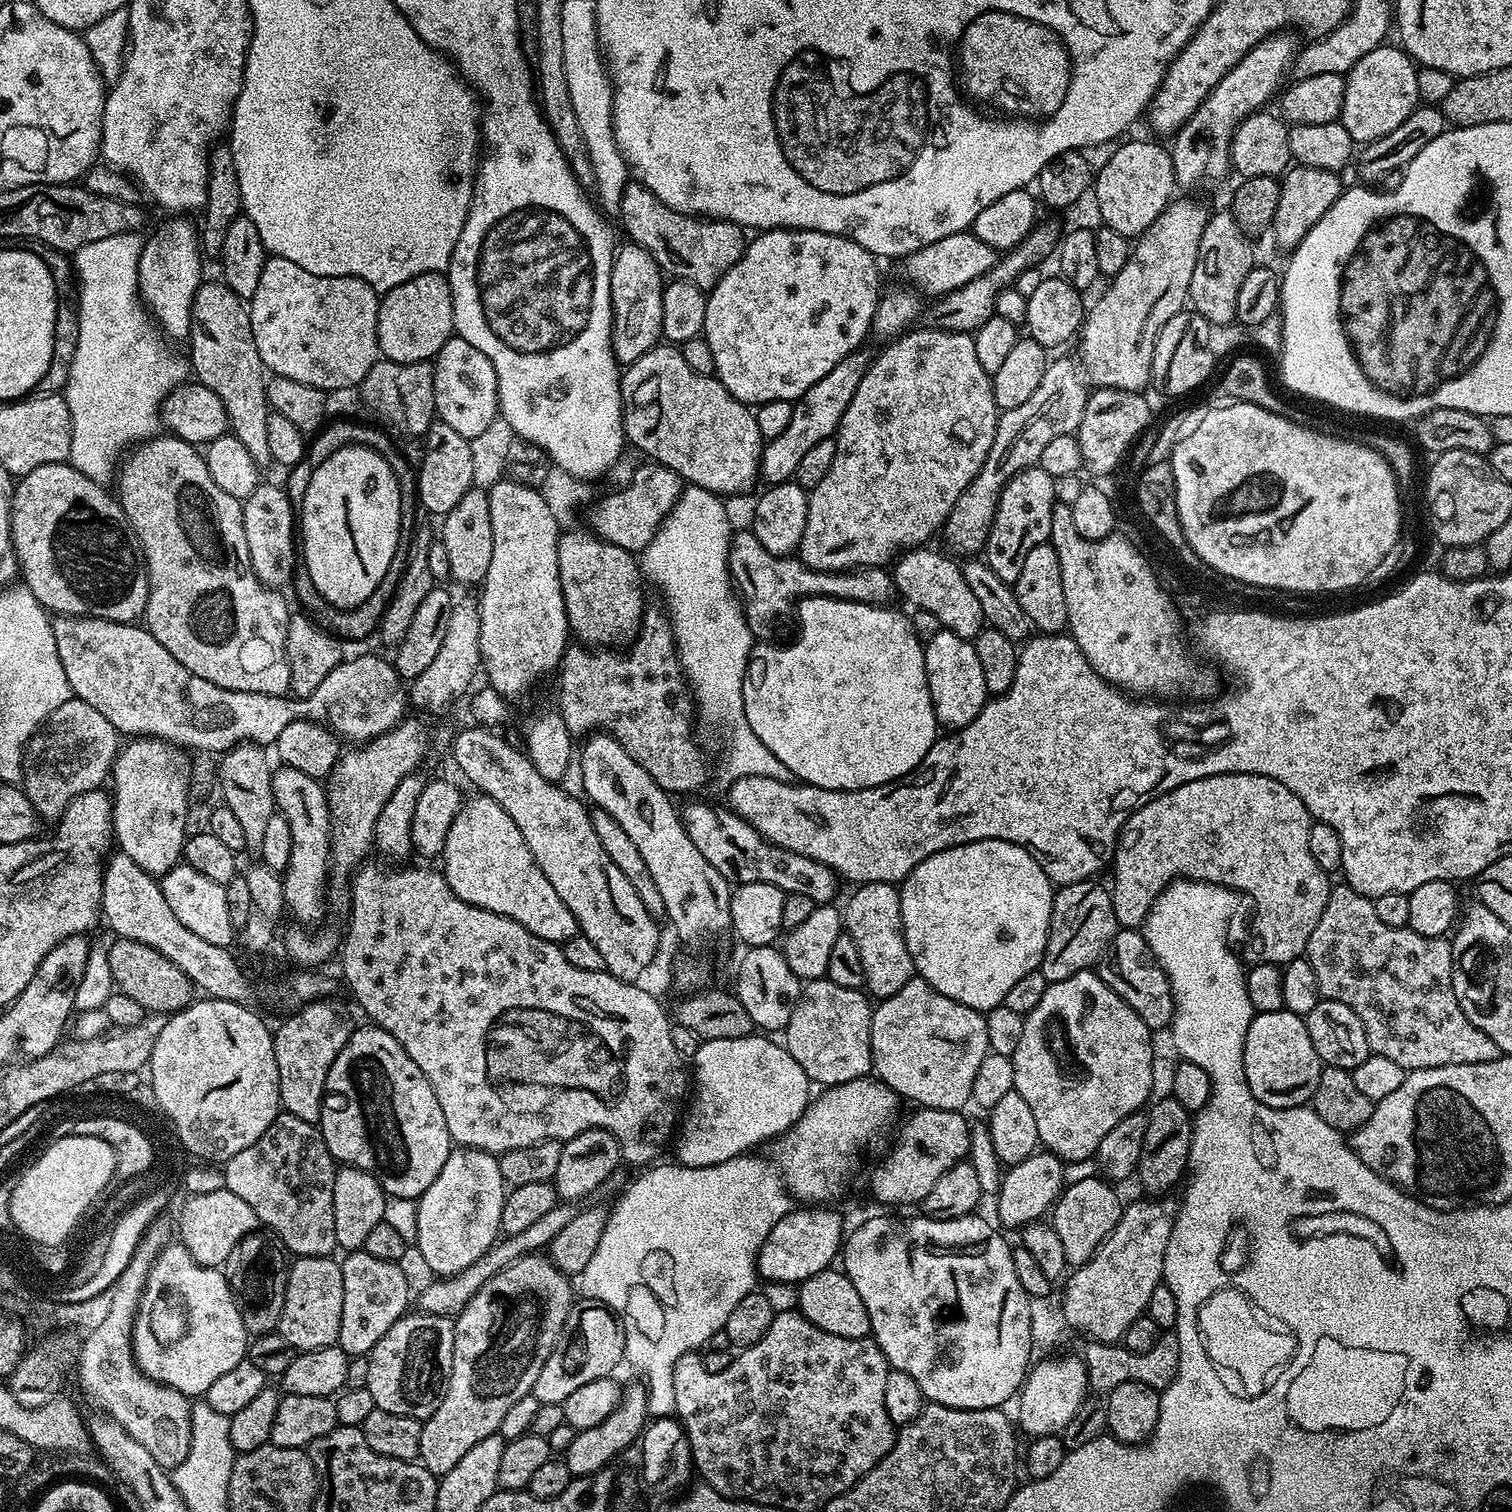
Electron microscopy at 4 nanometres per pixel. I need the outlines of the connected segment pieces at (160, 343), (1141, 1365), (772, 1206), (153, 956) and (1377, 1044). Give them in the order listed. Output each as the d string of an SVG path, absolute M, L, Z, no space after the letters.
M127 232L102 238L102 242L90 242L90 246L82 246L74 253L74 276L78 281L80 321L78 350L74 350L70 378L62 393L64 401L68 403L72 423L68 460L73 468L86 474L86 478L103 485L109 483L108 479L111 476L113 479L114 469L125 449L137 442L150 440L161 431L165 400L173 388L185 383L190 376L189 361L185 357L183 360L182 357L175 356L167 348L169 345L165 337L140 299L138 258L141 247L141 237L137 233Z
M1165 1331L1158 1338L1152 1350L1146 1354L1131 1353L1116 1342L1088 1342L1082 1355L1084 1369L1088 1371L1088 1387L1093 1393L1107 1394L1114 1386L1122 1386L1122 1382L1137 1380L1146 1382L1146 1386L1157 1390L1169 1388L1177 1379L1176 1371L1180 1368L1182 1350L1178 1346L1175 1331Z
M756 1154L735 1156L733 1160L727 1160L721 1164L715 1164L709 1168L686 1168L679 1163L664 1164L661 1168L649 1167L636 1181L629 1183L619 1193L617 1202L608 1212L608 1221L604 1223L604 1233L598 1242L598 1250L594 1250L594 1258L586 1262L586 1270L578 1277L578 1288L585 1292L592 1302L599 1302L606 1308L611 1308L618 1317L624 1329L624 1355L627 1363L632 1363L646 1381L648 1389L648 1415L652 1418L668 1418L676 1411L674 1402L674 1366L682 1354L703 1349L708 1339L715 1331L723 1329L726 1318L734 1311L734 1306L746 1298L757 1287L758 1273L756 1270L756 1257L760 1254L761 1246L766 1242L770 1230L788 1212L793 1211L794 1200L790 1195L781 1173L767 1159L759 1160Z
M115 939L109 958L115 987L138 1002L147 1013L166 1016L191 1003L190 994L194 992L191 981L168 958L145 943Z
M1351 890L1345 893L1344 900L1328 903L1318 926L1314 926L1306 959L1315 991L1323 999L1342 1002L1358 1014L1362 1030L1366 1030L1369 1053L1390 1058L1390 1062L1398 1062L1398 1066L1406 1070L1485 1064L1500 1059L1500 1047L1472 1023L1461 997L1456 997L1454 972L1452 976L1453 945L1438 936L1418 934L1410 927L1386 925L1379 920L1376 905L1369 897L1357 896Z

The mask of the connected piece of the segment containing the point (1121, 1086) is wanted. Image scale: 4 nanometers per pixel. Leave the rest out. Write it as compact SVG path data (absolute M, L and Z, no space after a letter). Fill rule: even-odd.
M1092 970L1074 973L1065 981L1049 983L1046 994L1042 994L1042 1002L1038 1002L1038 1006L1034 1006L1034 1010L1030 1010L1023 1019L1022 1036L1018 1041L1017 1049L1011 1056L1013 1089L1026 1102L1026 1106L1030 1106L1030 1114L1034 1114L1034 1123L1038 1126L1040 1144L1049 1153L1064 1162L1084 1160L1087 1156L1088 1159L1095 1157L1098 1142L1102 1142L1102 1138L1106 1138L1106 1134L1110 1134L1110 1130L1114 1130L1114 1126L1118 1126L1118 1122L1122 1122L1122 1118L1141 1111L1149 1103L1148 1095L1152 1092L1153 1033L1146 1026L1146 1022L1142 1022L1142 1018L1138 1018L1138 1014L1134 1014L1130 1005L1122 998L1118 998L1118 994L1114 994L1114 990L1110 990L1110 986L1106 986L1106 982L1102 982L1102 978L1098 978L1095 971Z

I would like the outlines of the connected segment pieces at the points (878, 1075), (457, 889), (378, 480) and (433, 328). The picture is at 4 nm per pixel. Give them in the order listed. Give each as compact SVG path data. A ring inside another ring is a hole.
M913 978L910 982L906 982L906 986L902 986L902 990L898 990L898 994L888 996L875 1005L872 1013L872 1025L870 1026L870 1046L872 1047L872 1072L875 1079L890 1086L890 1090L894 1090L896 1095L905 1101L913 1100L913 1105L921 1108L950 1110L951 1112L961 1111L965 1107L963 1104L966 1102L968 1104L972 1100L972 1087L978 1066L981 1066L982 1060L990 1053L985 1013L976 1012L970 1006L962 1006L962 1002L954 1002L954 998L946 998L946 994L934 990L934 986L930 986L925 980L919 978Z
M483 794L473 797L461 803L444 839L442 871L450 890L462 902L502 914L551 944L563 945L577 936L574 914L558 898L550 878L542 874L534 854L530 854L530 846L526 846L526 838L522 838L522 830L514 826L514 818L494 798Z
M357 446L339 448L314 474L308 483L302 515L298 524L304 527L304 544L302 540L302 564L307 568L318 594L334 608L353 608L370 594L374 586L382 582L382 574L394 558L394 546L398 546L398 526L400 525L400 495L394 470L374 450Z
M427 272L394 286L380 296L378 342L380 356L399 364L431 361L454 334L452 326L452 291L447 275Z

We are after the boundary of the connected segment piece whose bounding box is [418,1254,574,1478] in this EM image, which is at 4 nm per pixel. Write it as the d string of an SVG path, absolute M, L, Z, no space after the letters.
M547 1255L523 1256L494 1274L494 1278L490 1278L490 1282L486 1282L486 1286L482 1286L482 1290L478 1290L478 1294L474 1294L460 1315L455 1317L450 1386L446 1390L446 1398L442 1398L442 1406L438 1406L438 1410L434 1410L434 1414L430 1414L420 1426L419 1463L438 1478L454 1470L470 1446L478 1446L482 1438L497 1435L506 1410L510 1410L518 1398L532 1395L534 1382L538 1382L538 1374L542 1374L542 1366L546 1366L546 1358L550 1358L566 1318L572 1313L572 1288L574 1292L573 1281Z

